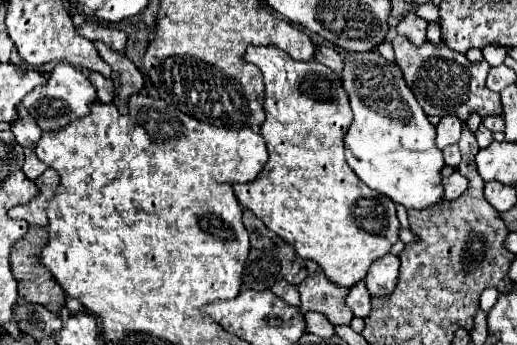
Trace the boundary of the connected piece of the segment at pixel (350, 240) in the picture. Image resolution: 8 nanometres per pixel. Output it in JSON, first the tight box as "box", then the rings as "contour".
{"box":[234,46,400,288],"contour":[[[250,46],[244,58],[246,62],[256,64],[264,74],[266,120],[260,134],[266,140],[270,160],[254,182],[234,186],[236,198],[284,242],[294,246],[300,258],[314,260],[330,282],[340,288],[352,288],[366,278],[372,262],[390,254],[392,246],[400,240],[400,222],[396,216],[396,204],[370,190],[344,160],[344,136],[354,114],[348,94],[342,88],[342,78],[316,60],[298,62],[276,46]]]}

